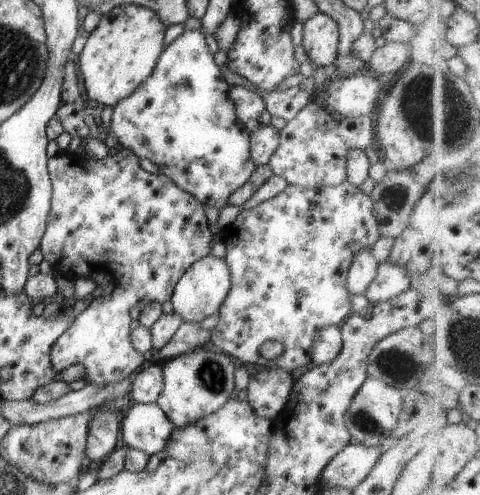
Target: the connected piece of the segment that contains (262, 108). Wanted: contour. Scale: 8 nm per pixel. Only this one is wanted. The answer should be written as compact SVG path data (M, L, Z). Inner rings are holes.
M230 85L227 94L233 103L237 120L251 134L264 126L271 125L272 118L259 93L243 86Z

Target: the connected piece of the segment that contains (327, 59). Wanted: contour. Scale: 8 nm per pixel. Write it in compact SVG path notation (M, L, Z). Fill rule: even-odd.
M319 11L312 14L304 24L304 37L301 46L306 50L308 57L317 65L318 71L335 63L339 56L339 27L338 24Z

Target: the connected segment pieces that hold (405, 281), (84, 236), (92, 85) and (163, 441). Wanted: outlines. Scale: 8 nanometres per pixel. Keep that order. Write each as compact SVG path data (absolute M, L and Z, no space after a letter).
M388 261L380 262L374 280L371 280L368 288L364 290L364 296L370 303L384 302L406 292L414 282L413 276L404 268Z
M124 147L103 160L86 160L86 156L65 151L50 158L47 163L53 194L45 236L39 248L53 271L64 272L73 281L80 277L90 279L96 287L102 288L102 296L92 300L52 346L50 361L55 372L80 364L85 369L86 383L99 386L121 382L151 360L150 356L137 352L132 345L130 310L134 307L142 310L149 303L163 305L170 301L184 272L197 260L211 254L209 244L213 232L210 231L204 206L192 195L180 190L163 173L156 175L142 170L140 160L132 150Z
M119 5L104 14L80 52L80 70L90 100L114 107L131 96L152 74L164 50L166 27L156 12L139 5Z
M130 403L126 411L121 426L125 445L148 456L166 448L175 427L157 403Z

